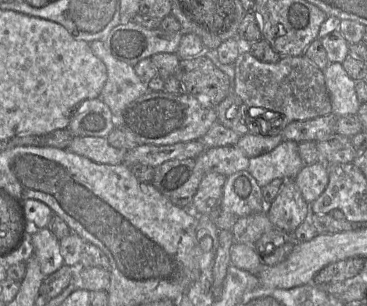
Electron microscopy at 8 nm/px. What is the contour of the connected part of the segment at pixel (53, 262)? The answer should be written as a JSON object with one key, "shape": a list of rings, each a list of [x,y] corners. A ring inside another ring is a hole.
{"shape":[[[34,229],[31,233],[34,255],[42,274],[47,277],[64,265],[59,240],[47,229]]]}

